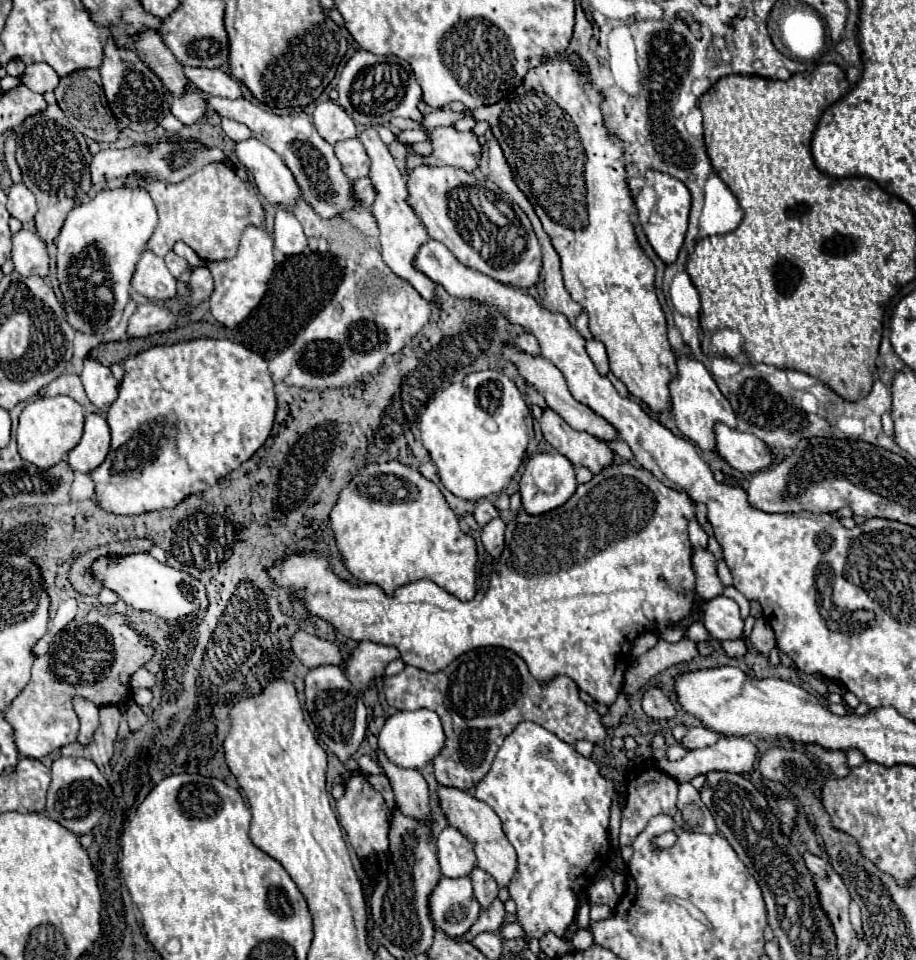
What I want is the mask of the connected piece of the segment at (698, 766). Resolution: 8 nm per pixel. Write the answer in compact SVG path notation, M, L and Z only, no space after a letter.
M720 737L714 745L702 747L702 749L690 749L686 753L684 759L672 763L668 759L656 761L656 767L662 769L664 773L668 773L670 777L674 777L678 783L682 781L690 781L694 775L698 773L710 773L710 771L730 771L730 773L740 773L740 775L750 775L754 771L754 763L756 763L756 755L758 755L758 747L748 739L748 737Z

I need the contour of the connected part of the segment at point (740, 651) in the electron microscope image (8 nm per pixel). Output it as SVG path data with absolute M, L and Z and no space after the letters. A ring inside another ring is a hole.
M718 641L718 645L724 649L724 653L728 657L734 657L734 659L738 659L746 653L746 643L744 641Z

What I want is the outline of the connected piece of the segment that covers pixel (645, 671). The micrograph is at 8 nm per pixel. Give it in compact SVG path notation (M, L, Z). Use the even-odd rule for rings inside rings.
M682 637L676 643L668 643L668 641L660 639L654 649L650 649L642 657L638 657L636 659L636 665L632 665L626 671L624 691L628 695L636 693L650 677L658 675L660 671L668 669L670 665L678 665L678 663L684 663L684 661L692 661L696 655L698 655L696 643L690 641L688 637Z

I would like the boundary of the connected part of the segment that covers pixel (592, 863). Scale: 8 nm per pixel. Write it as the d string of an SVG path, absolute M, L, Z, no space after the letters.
M524 721L514 729L512 735L506 737L496 761L492 763L492 769L476 785L474 795L496 811L508 841L518 853L518 873L508 889L510 897L516 901L516 915L518 923L526 931L526 941L532 937L540 939L548 931L554 931L558 937L562 937L566 927L576 917L578 893L590 881L598 869L598 863L604 863L608 857L608 821L614 783L604 779L598 771L598 765L592 759L582 757L572 745L566 745L542 725Z

